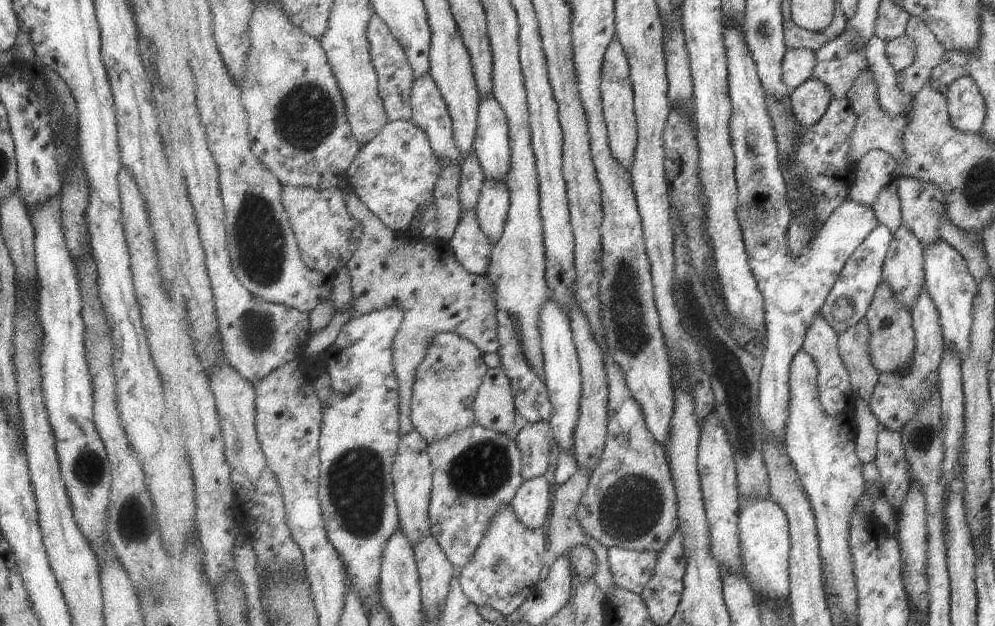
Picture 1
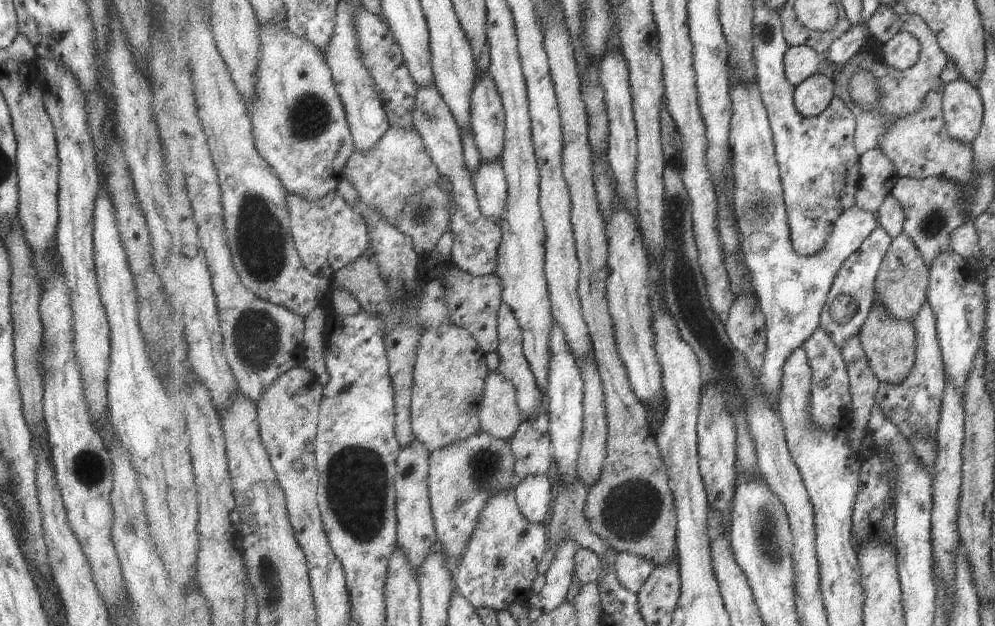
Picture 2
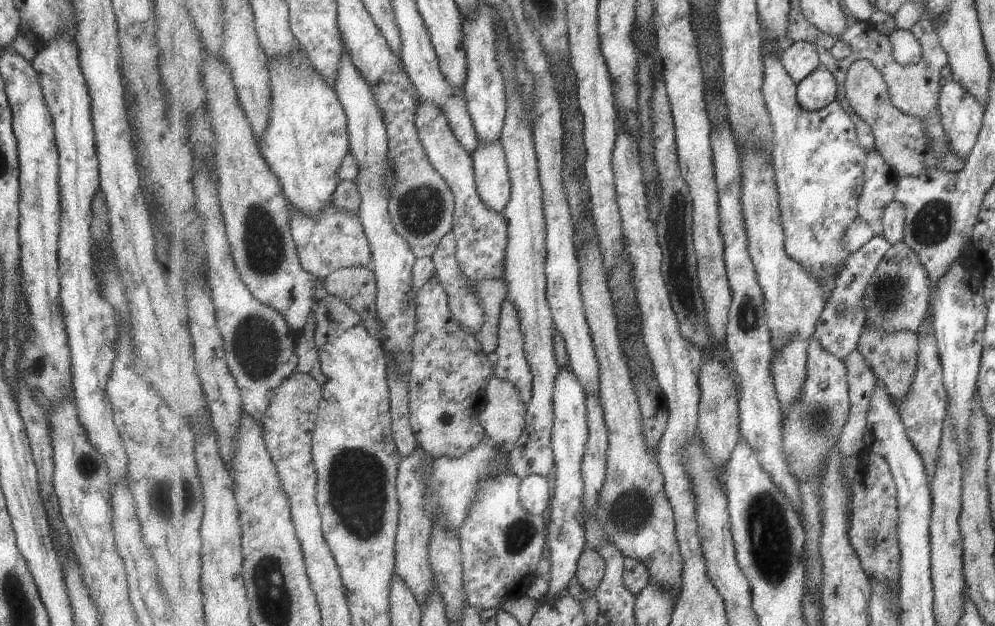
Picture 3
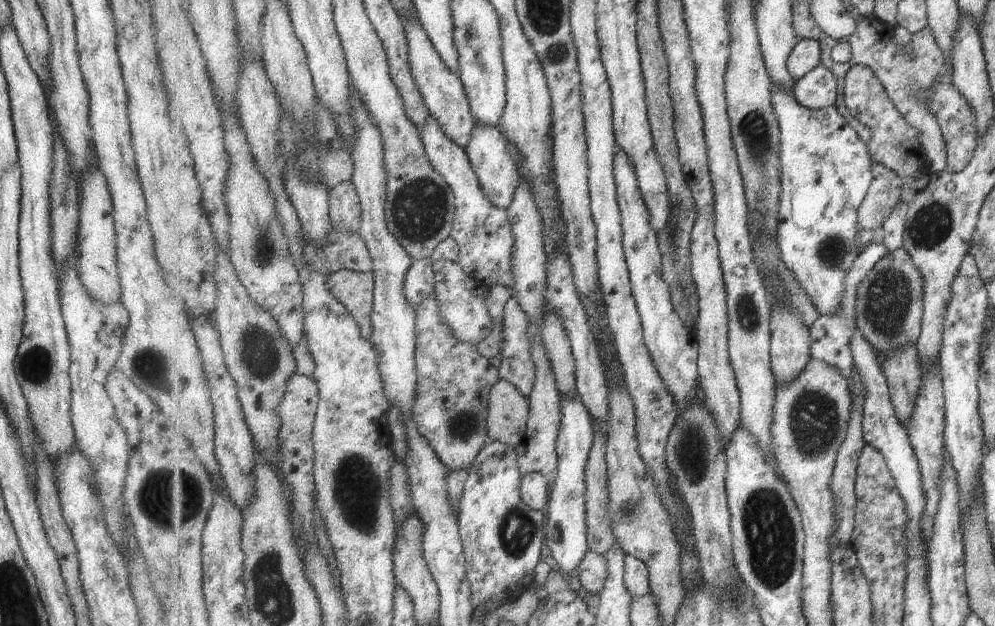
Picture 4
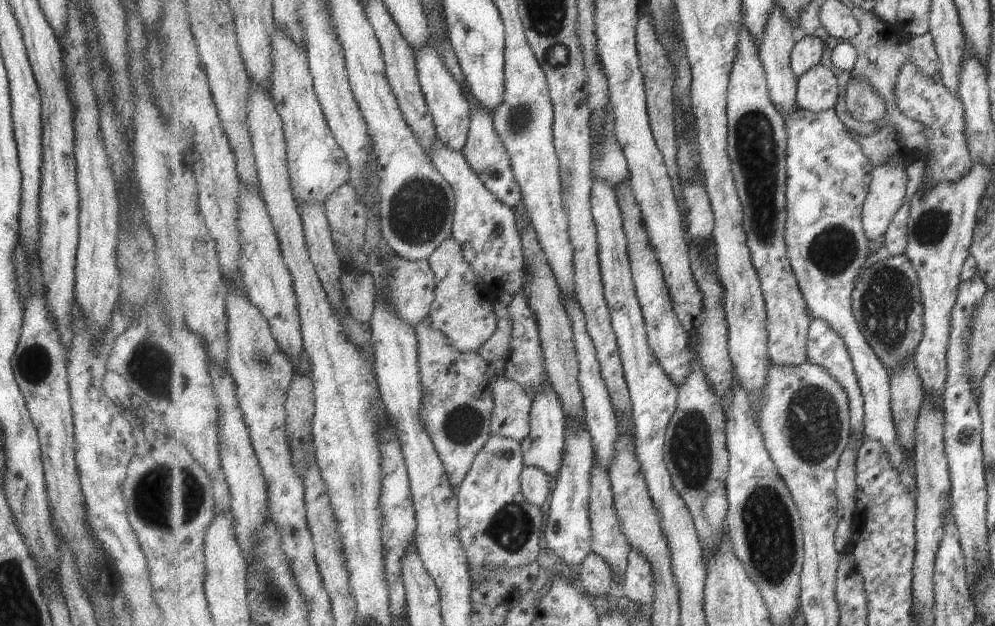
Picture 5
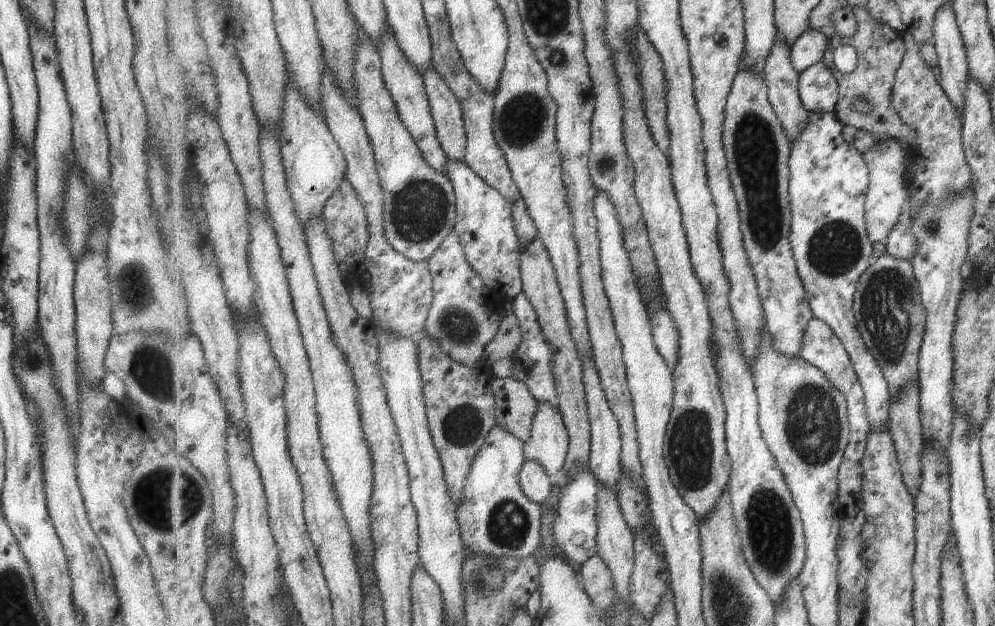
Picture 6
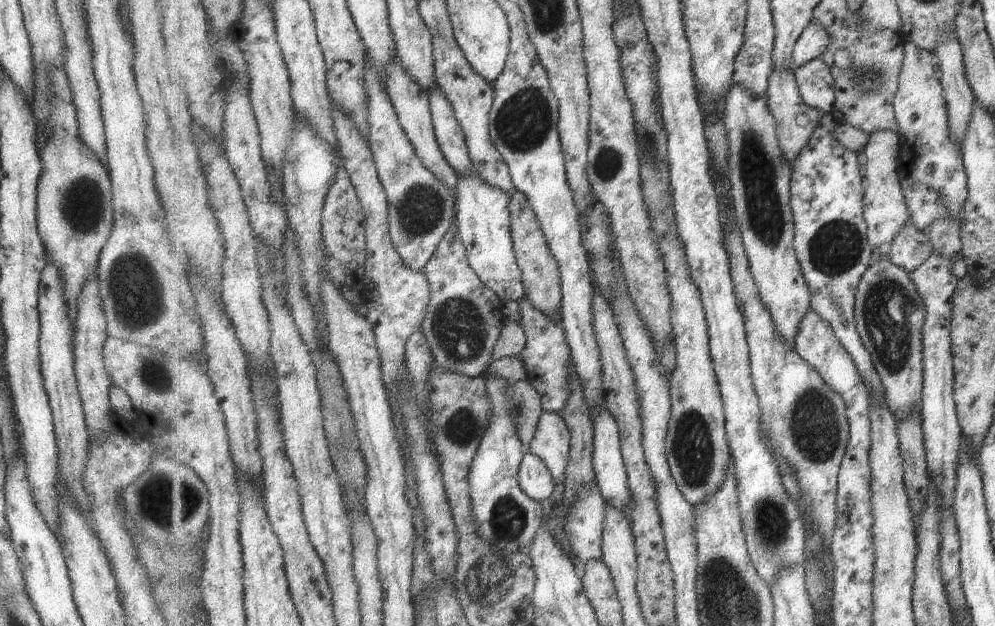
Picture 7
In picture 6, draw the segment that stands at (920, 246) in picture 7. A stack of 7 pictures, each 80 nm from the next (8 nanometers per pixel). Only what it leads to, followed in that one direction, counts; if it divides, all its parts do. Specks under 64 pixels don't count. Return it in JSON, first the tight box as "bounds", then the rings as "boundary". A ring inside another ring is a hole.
{"bounds":[885,202,918,262],"boundary":[[[906,202],[900,221],[894,226],[894,230],[889,235],[885,244],[887,254],[896,259],[913,262],[918,253],[918,238],[913,232],[914,218],[910,202]]]}

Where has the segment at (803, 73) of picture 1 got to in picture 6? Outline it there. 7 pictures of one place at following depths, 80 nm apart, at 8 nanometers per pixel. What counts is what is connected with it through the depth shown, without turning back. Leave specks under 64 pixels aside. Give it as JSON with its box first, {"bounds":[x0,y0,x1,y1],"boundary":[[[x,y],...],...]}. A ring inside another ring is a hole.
{"bounds":[790,27,829,74],"boundary":[[[809,27],[790,48],[795,70],[801,74],[810,66],[823,61],[829,43],[824,32]]]}

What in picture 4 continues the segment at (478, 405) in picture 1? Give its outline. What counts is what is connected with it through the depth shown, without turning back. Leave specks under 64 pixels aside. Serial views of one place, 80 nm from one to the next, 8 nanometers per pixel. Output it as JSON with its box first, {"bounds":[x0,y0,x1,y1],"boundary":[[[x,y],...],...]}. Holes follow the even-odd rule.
{"bounds":[490,379,530,447],"boundary":[[[501,379],[490,393],[490,440],[517,447],[526,438],[530,401],[509,381]]]}

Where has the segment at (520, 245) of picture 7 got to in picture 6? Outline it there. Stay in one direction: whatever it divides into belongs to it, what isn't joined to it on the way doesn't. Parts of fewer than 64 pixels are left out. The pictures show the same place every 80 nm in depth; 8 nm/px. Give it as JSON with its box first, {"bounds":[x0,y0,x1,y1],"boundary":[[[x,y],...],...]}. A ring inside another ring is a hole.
{"bounds":[512,198,592,477],"boundary":[[[522,198],[516,200],[512,205],[512,211],[514,212],[515,228],[521,244],[524,293],[535,307],[543,332],[546,333],[546,337],[554,349],[554,371],[560,394],[558,408],[562,412],[567,430],[570,433],[570,452],[563,473],[567,477],[574,477],[588,466],[592,449],[592,430],[590,416],[588,415],[586,384],[584,383],[584,364],[579,356],[574,338],[571,336],[566,301],[558,283],[558,273],[554,261],[551,260],[546,244],[542,243],[542,236],[539,234],[539,229],[528,211],[527,203]]]}

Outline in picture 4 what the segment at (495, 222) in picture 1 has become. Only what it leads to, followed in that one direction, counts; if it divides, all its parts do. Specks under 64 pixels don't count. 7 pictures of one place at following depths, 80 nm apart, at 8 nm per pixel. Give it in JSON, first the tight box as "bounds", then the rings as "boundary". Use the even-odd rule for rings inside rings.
{"bounds":[465,121,522,209],"boundary":[[[477,121],[470,143],[465,148],[487,198],[504,209],[508,209],[514,203],[516,192],[522,182],[519,166],[511,156],[508,144],[507,138],[499,128],[482,125]]]}

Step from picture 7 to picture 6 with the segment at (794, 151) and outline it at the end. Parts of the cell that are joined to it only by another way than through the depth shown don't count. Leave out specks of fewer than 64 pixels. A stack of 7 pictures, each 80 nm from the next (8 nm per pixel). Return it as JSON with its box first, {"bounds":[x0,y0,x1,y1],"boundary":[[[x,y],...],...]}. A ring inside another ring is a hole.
{"bounds":[764,35,812,146],"boundary":[[[779,35],[775,46],[772,48],[772,53],[767,59],[764,74],[770,103],[778,114],[786,135],[790,138],[790,144],[793,146],[794,142],[805,132],[812,113],[802,103],[799,94],[800,72],[797,72],[792,64],[790,48],[791,46],[787,45],[786,41]]]}

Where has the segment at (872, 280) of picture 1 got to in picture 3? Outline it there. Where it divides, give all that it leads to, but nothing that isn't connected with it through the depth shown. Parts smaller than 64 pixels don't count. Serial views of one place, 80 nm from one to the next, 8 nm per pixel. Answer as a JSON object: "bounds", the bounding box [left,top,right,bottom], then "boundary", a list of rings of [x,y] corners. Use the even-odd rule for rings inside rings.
{"bounds":[814,236,892,361],"boundary":[[[875,236],[861,250],[854,252],[847,259],[846,266],[839,272],[836,287],[826,302],[825,310],[818,320],[814,337],[826,351],[846,361],[858,350],[863,331],[866,329],[866,308],[864,294],[869,281],[875,276],[875,271],[885,255],[891,250],[892,244],[883,236]]]}

